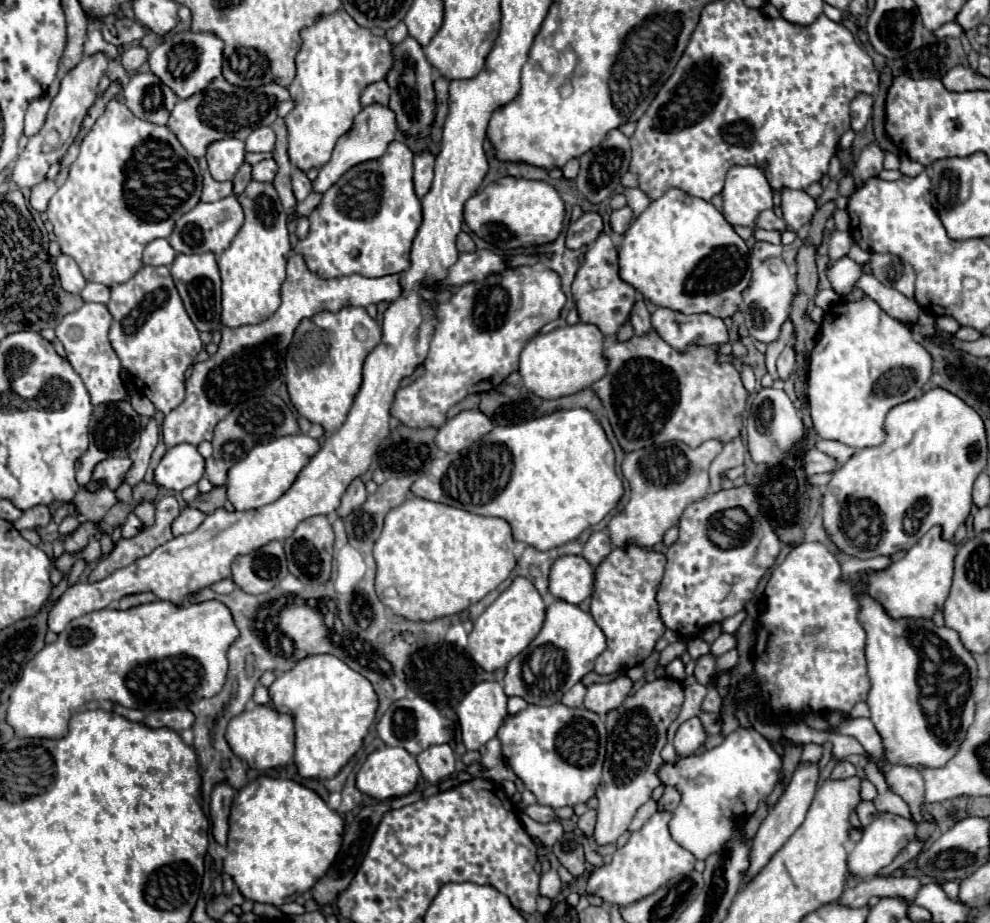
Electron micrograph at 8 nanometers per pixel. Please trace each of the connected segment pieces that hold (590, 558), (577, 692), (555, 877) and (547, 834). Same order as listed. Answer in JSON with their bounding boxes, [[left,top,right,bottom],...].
[[582,531,612,567],[562,683,586,707],[540,855,562,899],[518,813,564,849]]

